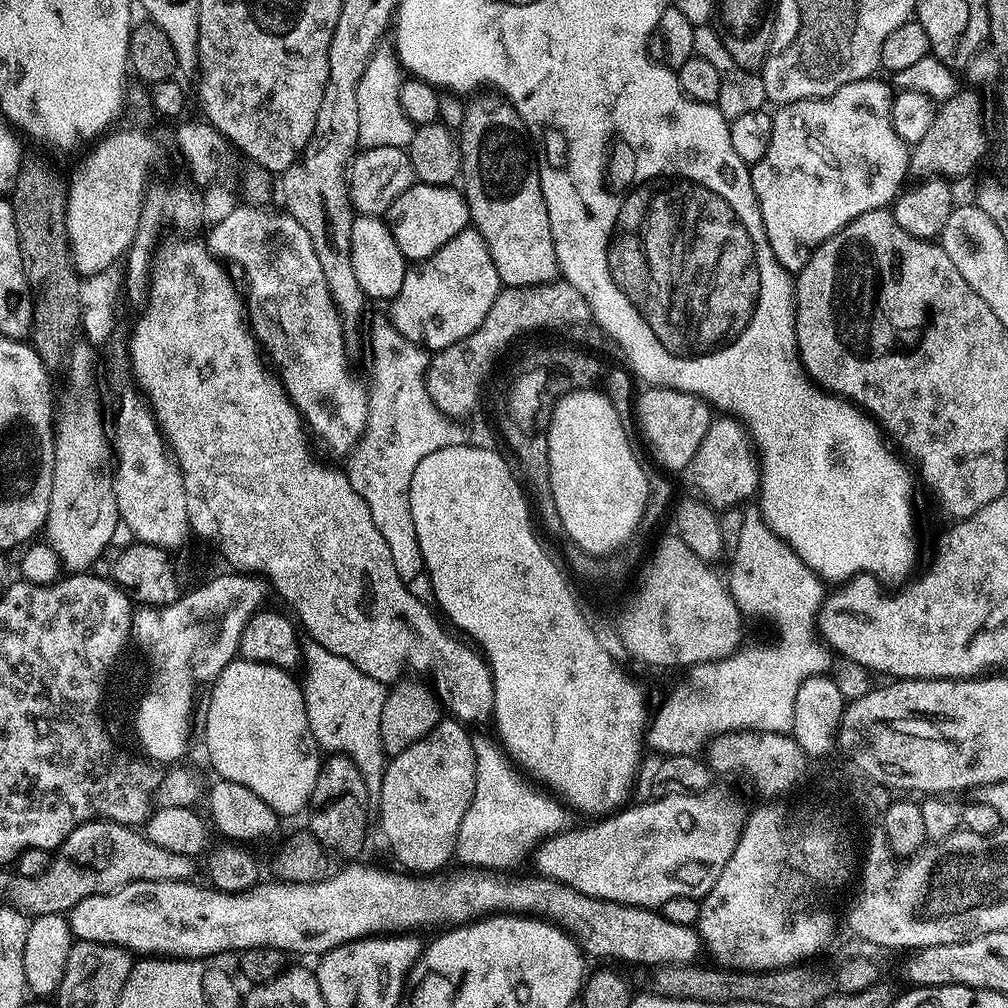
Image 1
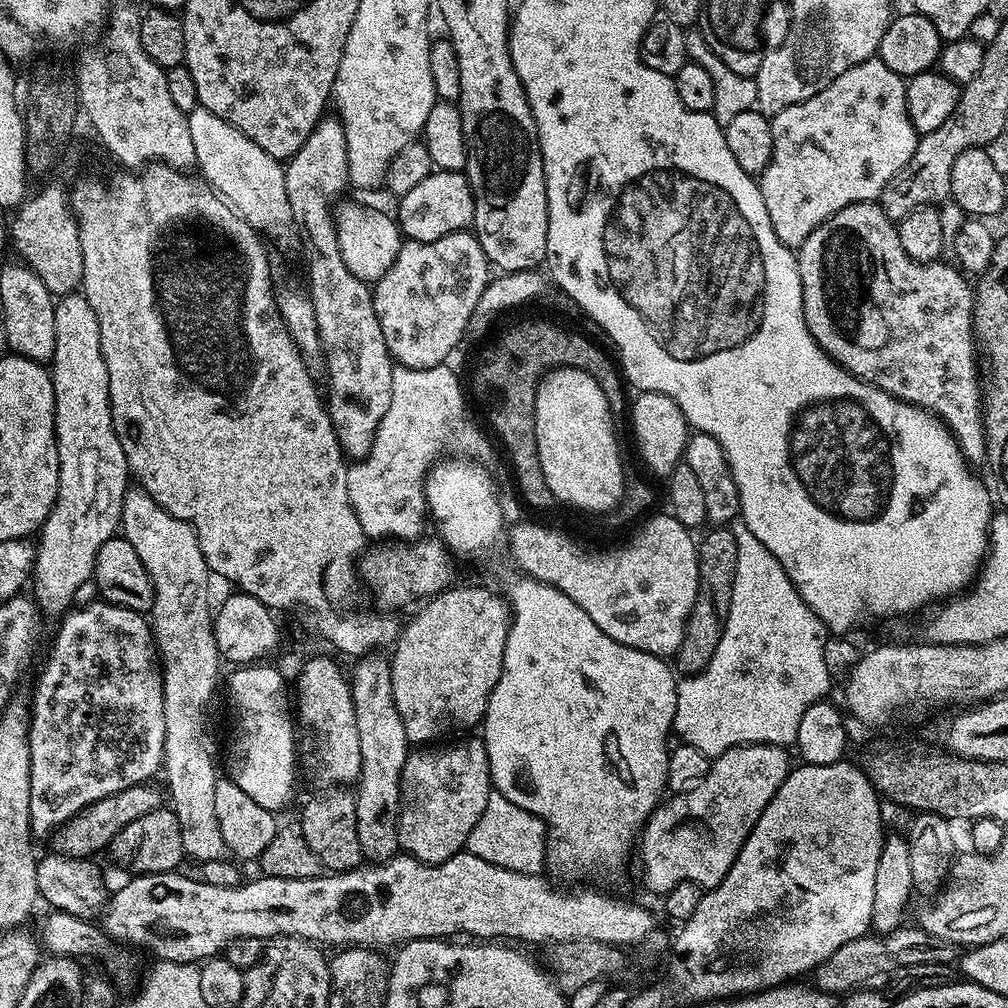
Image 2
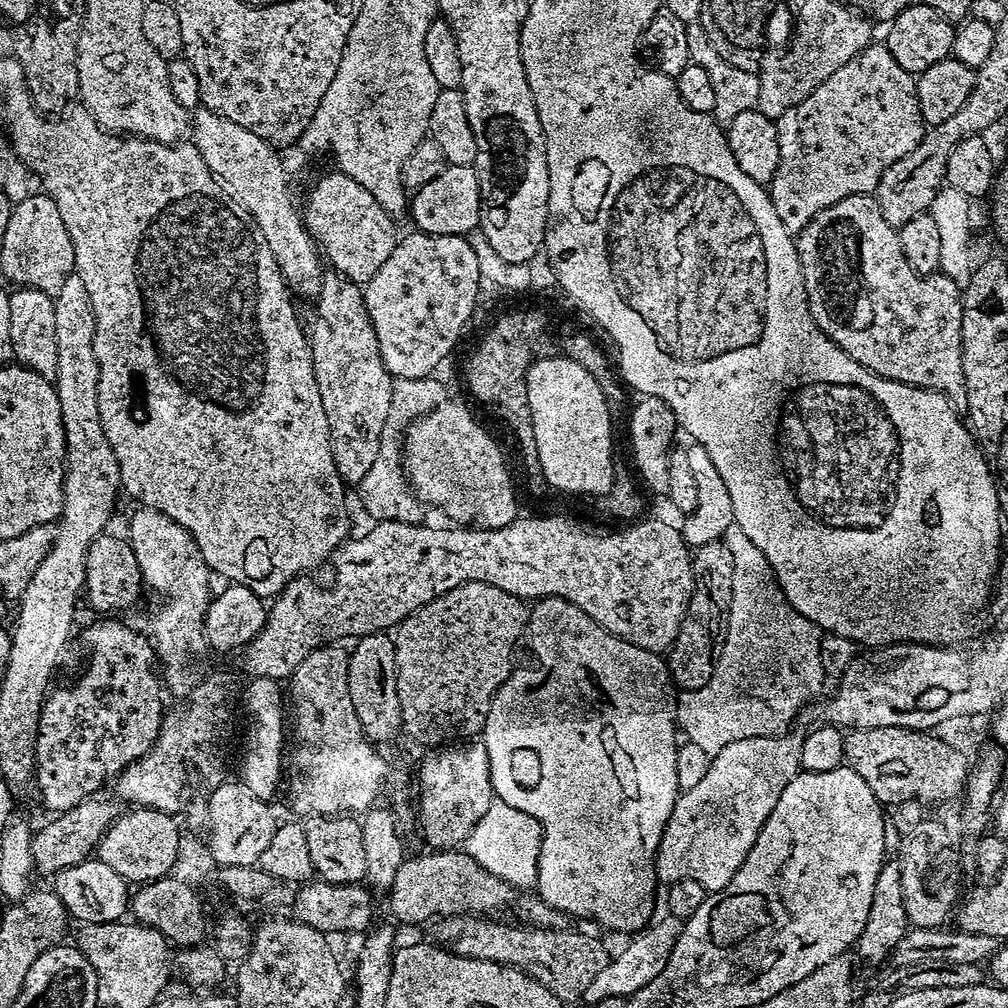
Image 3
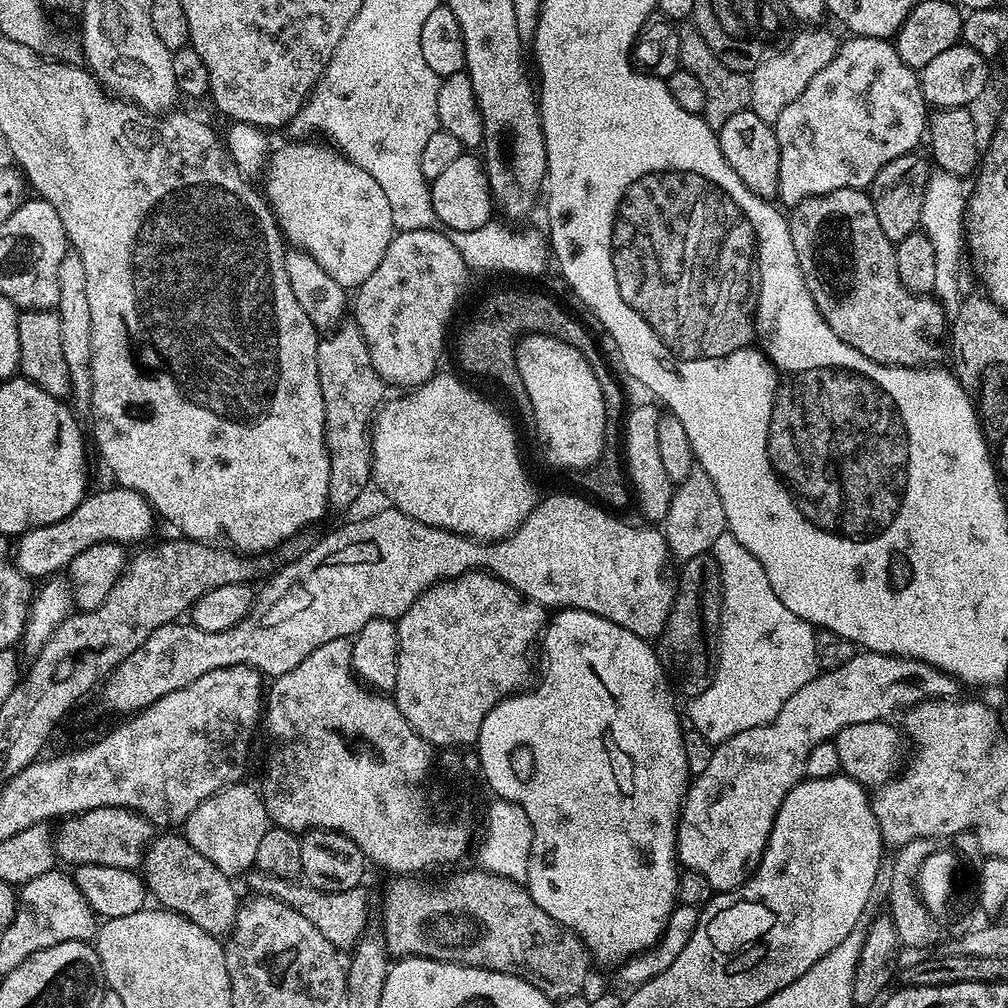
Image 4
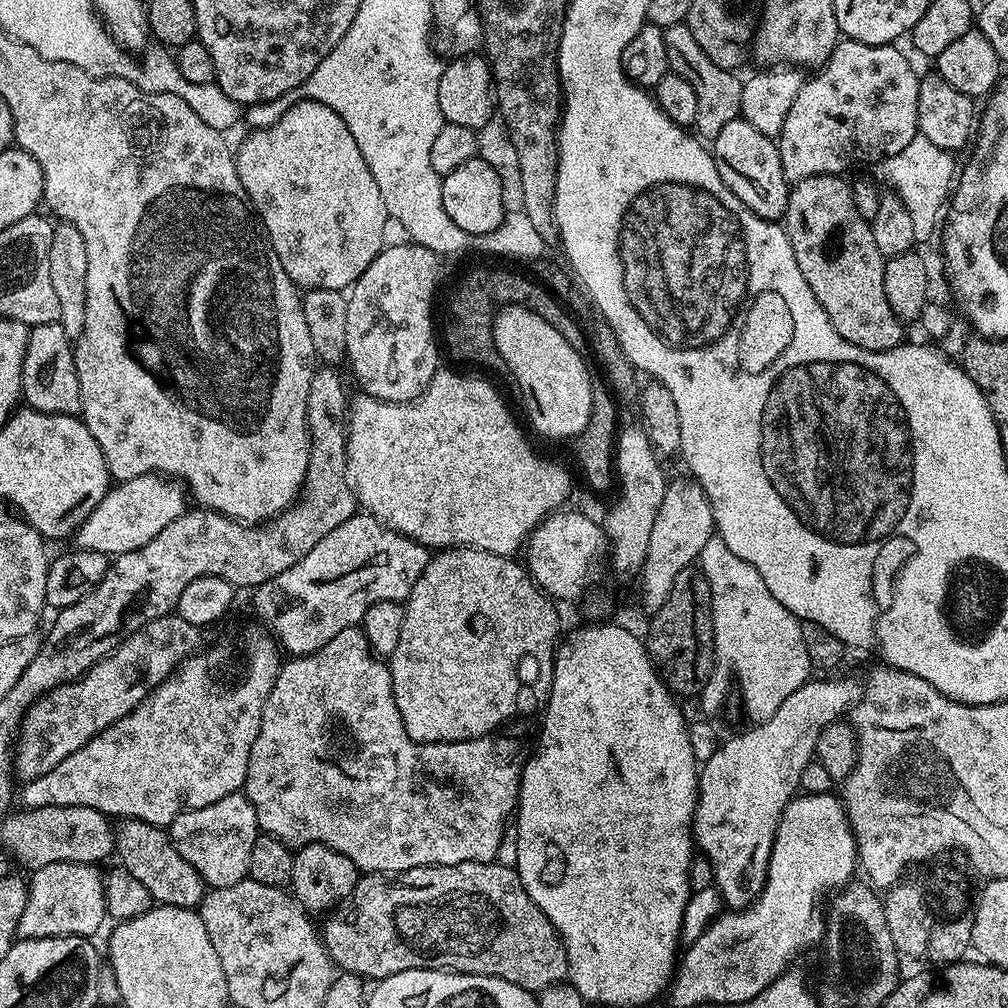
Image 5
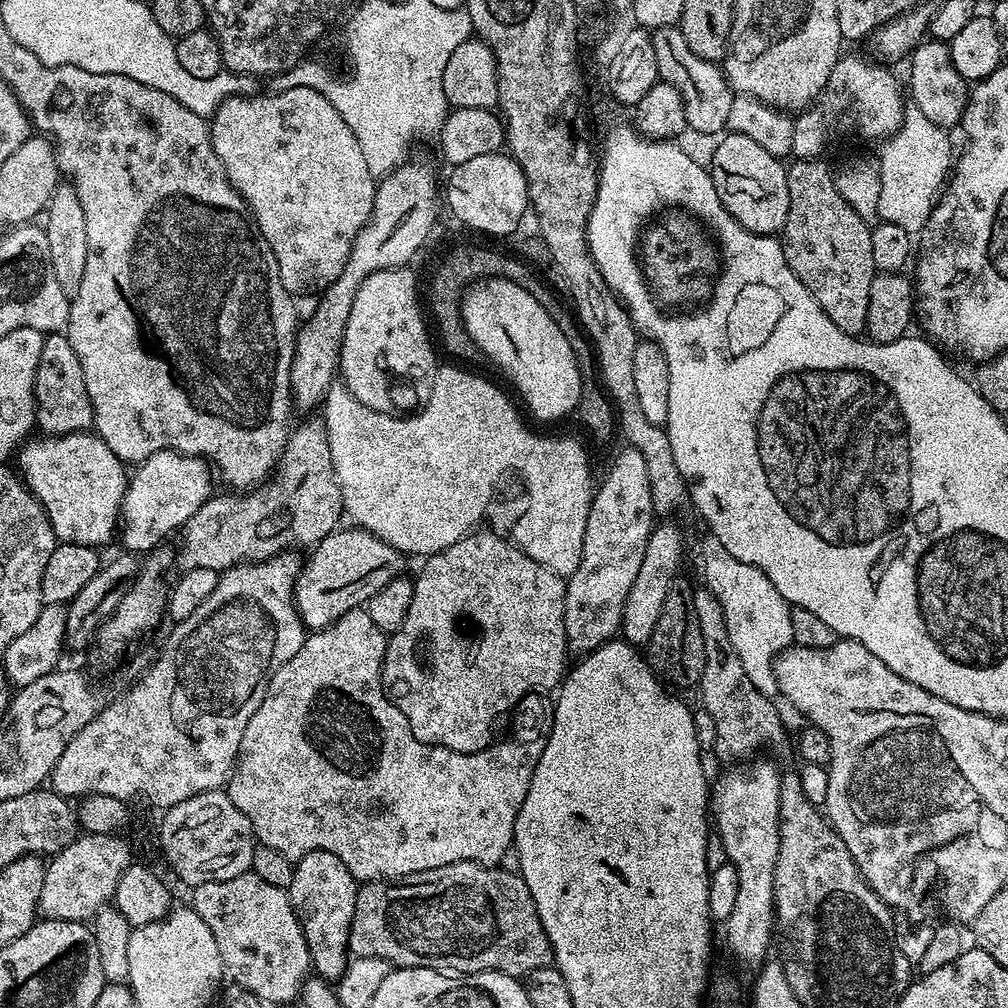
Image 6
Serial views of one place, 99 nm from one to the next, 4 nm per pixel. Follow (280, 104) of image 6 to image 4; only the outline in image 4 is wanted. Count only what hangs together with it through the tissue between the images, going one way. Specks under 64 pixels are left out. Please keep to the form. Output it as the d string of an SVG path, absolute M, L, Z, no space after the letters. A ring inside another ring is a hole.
M292 142L284 144L273 151L263 169L263 195L270 205L272 215L283 239L289 240L293 249L300 249L314 258L330 277L334 278L347 290L359 288L374 269L382 262L386 254L386 246L390 246L394 233L397 231L394 218L390 214L390 202L386 202L386 194L382 194L382 186L362 170L362 166L354 166L346 157L331 146L323 148L312 142Z

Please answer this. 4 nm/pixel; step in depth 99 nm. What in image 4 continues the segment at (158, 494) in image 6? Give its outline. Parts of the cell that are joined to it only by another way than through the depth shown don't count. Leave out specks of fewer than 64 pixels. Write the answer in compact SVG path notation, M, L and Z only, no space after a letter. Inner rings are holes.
M111 486L105 492L85 495L84 500L66 518L50 526L38 526L23 533L14 544L14 563L26 577L52 578L63 573L68 564L82 550L103 540L131 546L136 544L152 528L154 513L148 499L129 488Z

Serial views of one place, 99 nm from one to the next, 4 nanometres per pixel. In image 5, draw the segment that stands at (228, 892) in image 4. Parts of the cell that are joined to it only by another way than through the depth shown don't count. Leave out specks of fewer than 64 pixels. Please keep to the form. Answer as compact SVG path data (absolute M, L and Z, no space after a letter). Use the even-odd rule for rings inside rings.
M124 818L115 825L114 831L115 855L120 856L119 863L130 874L134 874L134 878L138 878L138 882L142 882L146 890L150 890L157 905L169 904L175 908L195 909L204 899L204 880L198 874L198 870L194 870L194 866L190 866L190 862L186 862L186 858L178 854L178 850L172 844L171 835L161 825Z

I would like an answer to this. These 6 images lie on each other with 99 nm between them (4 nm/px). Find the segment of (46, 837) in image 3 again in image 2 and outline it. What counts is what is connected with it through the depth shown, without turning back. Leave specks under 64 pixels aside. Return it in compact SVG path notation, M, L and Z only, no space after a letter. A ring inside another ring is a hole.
M155 783L135 784L118 794L110 794L90 806L86 806L80 814L67 821L67 823L56 830L50 838L57 855L69 859L85 859L91 857L92 853L104 849L111 843L113 837L121 829L130 824L136 818L142 818L142 814L150 814L154 809L165 803L166 796L163 791L155 788Z

